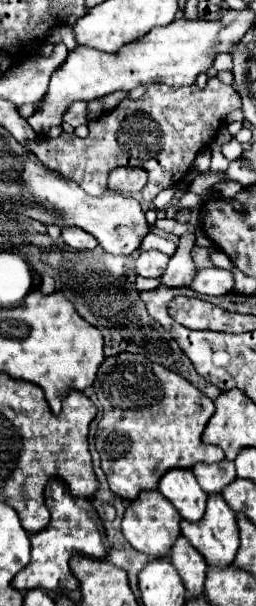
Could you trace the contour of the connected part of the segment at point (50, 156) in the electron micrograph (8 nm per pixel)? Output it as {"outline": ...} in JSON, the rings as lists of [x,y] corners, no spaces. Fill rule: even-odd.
{"outline":[[[208,78],[204,88],[198,88],[198,84],[190,84],[182,88],[170,88],[166,84],[150,84],[142,98],[138,100],[124,98],[114,110],[102,112],[102,116],[90,120],[88,122],[90,132],[86,138],[78,138],[74,134],[62,134],[58,138],[42,138],[40,144],[34,144],[34,154],[42,164],[46,164],[46,168],[56,170],[62,176],[74,180],[84,192],[92,196],[102,196],[108,192],[106,180],[110,170],[118,166],[140,166],[148,172],[148,184],[142,190],[142,194],[146,202],[152,202],[162,190],[178,184],[184,178],[184,174],[192,168],[194,156],[202,150],[202,146],[212,142],[226,114],[238,108],[240,108],[238,92],[230,84],[220,82],[218,78]]]}

